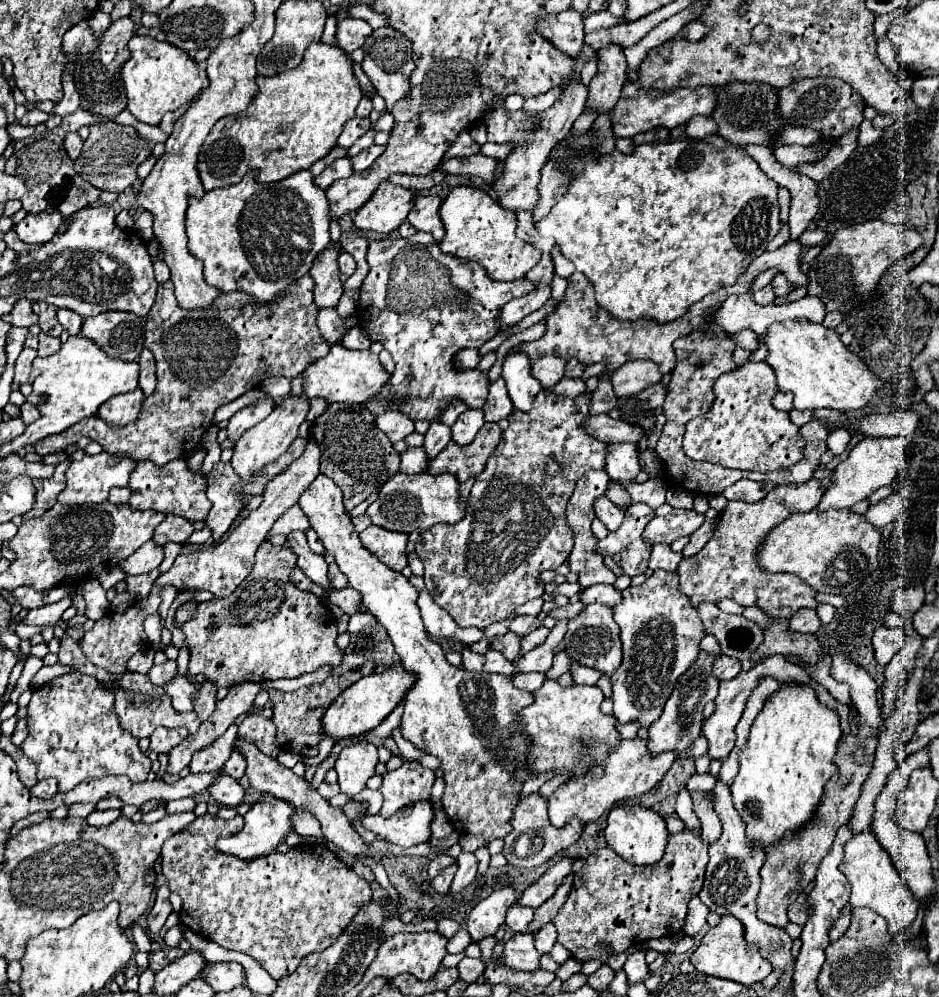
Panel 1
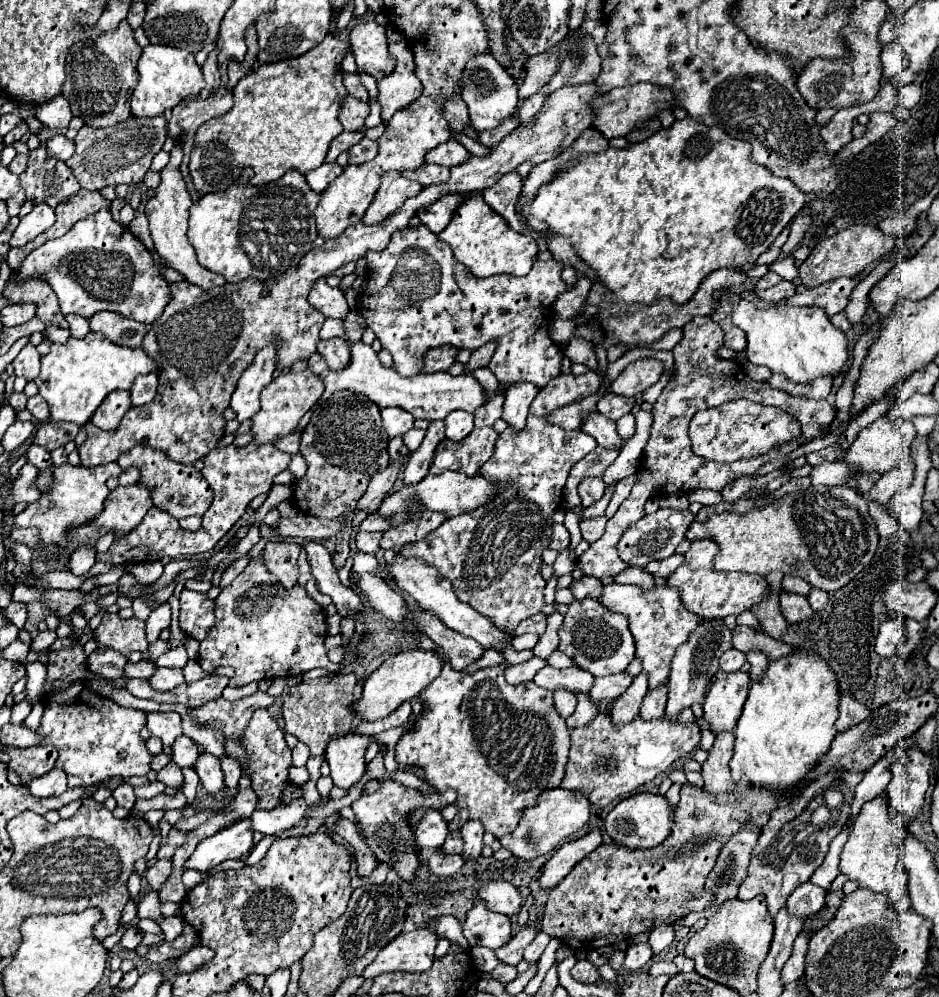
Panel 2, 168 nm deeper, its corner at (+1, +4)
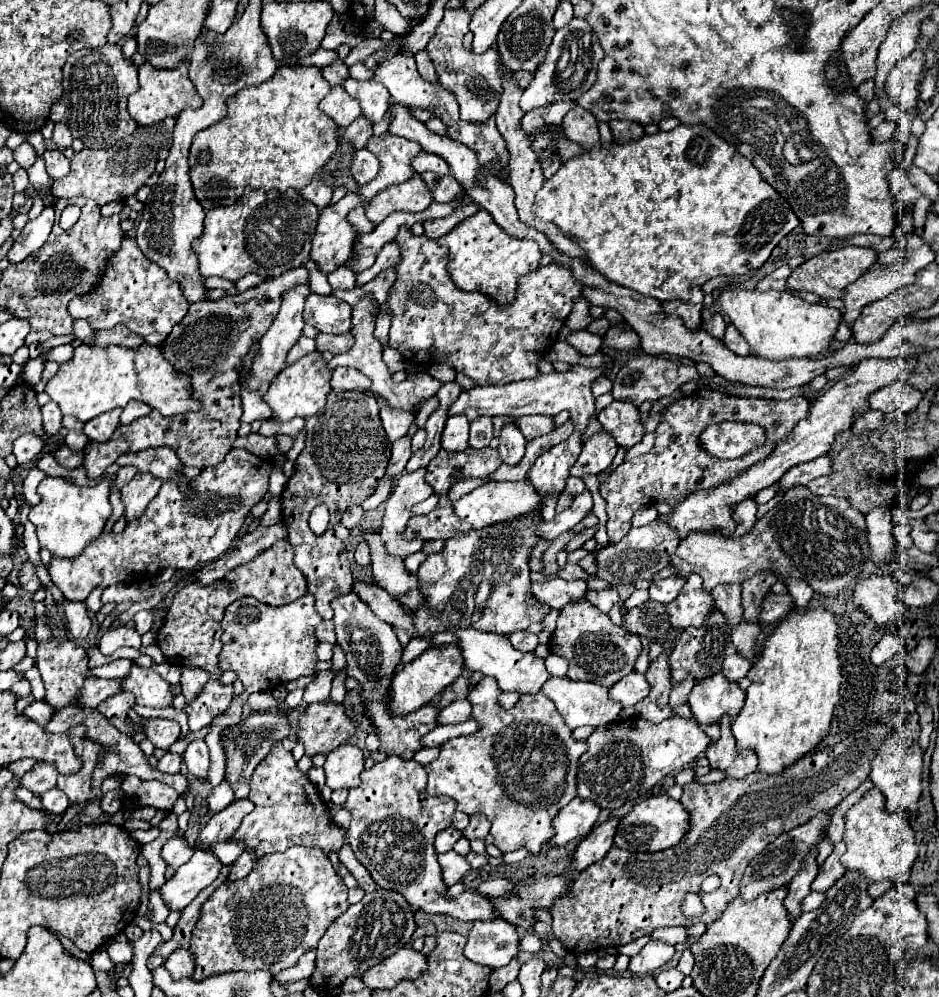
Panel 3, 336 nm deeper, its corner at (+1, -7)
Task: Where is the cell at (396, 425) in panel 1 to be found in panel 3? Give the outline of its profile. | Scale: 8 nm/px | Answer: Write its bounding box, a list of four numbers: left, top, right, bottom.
[380,407,414,441]

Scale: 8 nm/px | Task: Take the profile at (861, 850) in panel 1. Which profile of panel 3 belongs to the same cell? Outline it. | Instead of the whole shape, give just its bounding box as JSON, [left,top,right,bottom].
[840,787,918,885]

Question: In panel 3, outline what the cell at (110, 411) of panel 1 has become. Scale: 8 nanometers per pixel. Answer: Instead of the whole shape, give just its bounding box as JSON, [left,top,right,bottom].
[84,409,122,441]

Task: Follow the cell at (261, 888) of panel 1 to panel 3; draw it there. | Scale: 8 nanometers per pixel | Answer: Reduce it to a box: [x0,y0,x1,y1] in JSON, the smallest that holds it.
[190,847,348,979]

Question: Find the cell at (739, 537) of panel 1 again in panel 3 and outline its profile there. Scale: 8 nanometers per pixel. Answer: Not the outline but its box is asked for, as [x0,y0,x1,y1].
[666,573,714,629]

